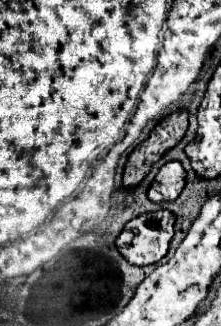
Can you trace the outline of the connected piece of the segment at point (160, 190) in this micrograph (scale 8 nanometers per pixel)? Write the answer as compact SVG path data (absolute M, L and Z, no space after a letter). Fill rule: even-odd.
M168 162L156 174L156 178L148 190L148 198L152 202L176 200L180 196L180 192L184 190L184 180L186 180L186 172L184 172L182 164L180 162Z

